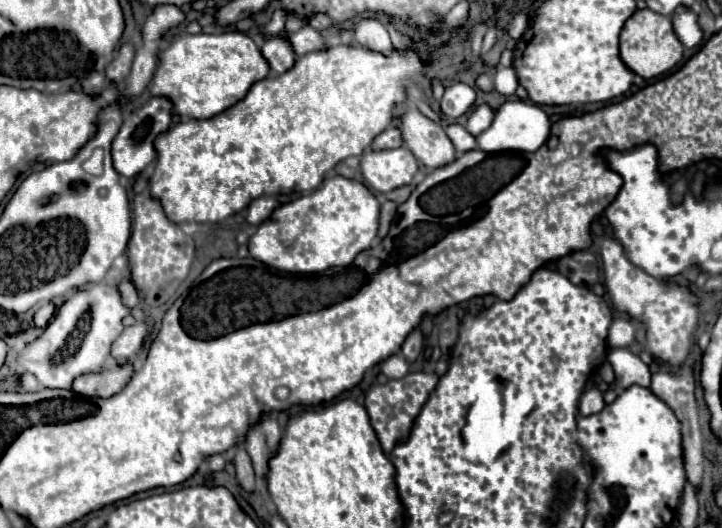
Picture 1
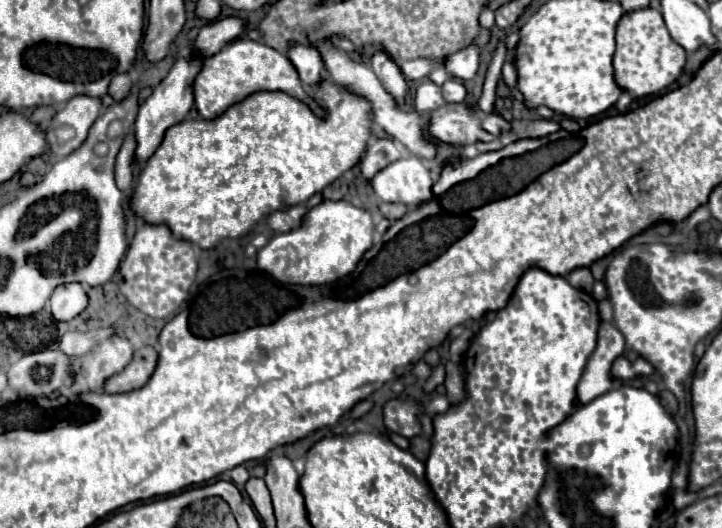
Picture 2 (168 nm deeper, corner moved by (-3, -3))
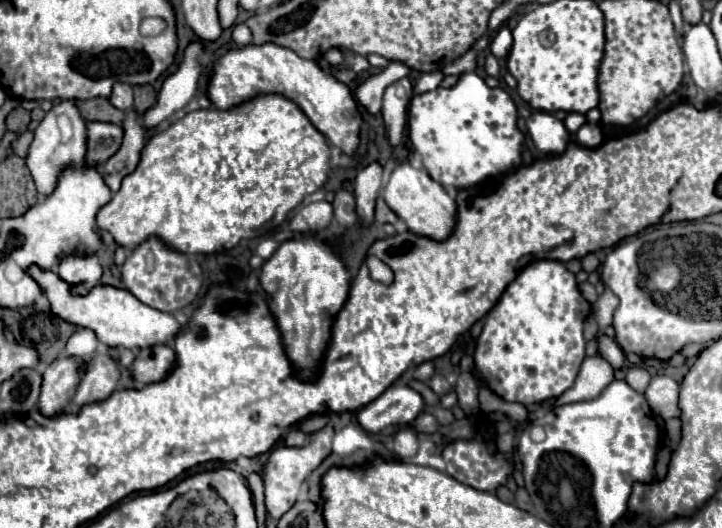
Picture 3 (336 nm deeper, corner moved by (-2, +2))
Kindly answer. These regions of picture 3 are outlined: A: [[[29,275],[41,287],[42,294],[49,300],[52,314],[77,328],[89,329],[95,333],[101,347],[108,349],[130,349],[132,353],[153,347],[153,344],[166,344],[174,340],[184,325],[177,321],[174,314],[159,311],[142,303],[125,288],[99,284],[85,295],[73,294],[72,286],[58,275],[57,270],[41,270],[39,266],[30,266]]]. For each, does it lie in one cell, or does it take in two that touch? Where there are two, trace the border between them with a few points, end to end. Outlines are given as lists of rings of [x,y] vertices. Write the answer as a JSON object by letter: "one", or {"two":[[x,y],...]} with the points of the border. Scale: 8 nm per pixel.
{"A":"one"}

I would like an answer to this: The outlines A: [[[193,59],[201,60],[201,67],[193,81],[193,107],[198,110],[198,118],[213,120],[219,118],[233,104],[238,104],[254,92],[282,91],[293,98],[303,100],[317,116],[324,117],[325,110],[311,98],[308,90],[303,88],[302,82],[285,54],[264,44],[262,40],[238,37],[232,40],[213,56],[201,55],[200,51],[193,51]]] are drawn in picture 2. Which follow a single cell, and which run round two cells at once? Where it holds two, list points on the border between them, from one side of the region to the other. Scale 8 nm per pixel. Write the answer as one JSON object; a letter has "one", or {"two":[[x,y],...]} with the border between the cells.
{"A":"one"}

